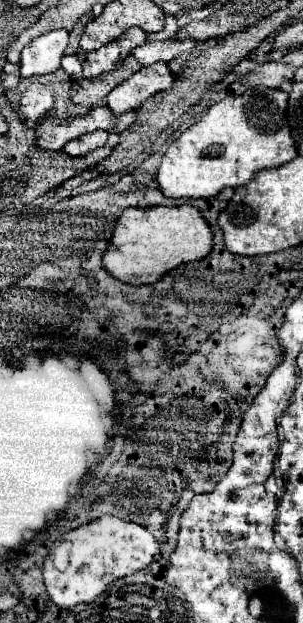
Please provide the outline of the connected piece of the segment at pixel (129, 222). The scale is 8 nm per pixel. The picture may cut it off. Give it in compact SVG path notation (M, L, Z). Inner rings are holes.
M128 207L114 223L112 239L102 255L102 265L112 277L124 283L156 283L166 271L178 267L180 263L204 259L210 249L212 233L196 207Z

